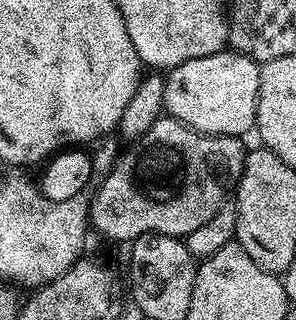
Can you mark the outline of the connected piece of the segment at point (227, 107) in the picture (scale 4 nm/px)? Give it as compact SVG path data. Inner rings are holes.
M233 50L208 54L204 58L192 58L165 73L164 98L162 106L167 117L179 120L186 127L202 132L205 136L245 137L246 131L254 128L254 115L258 101L259 65L252 58L242 56Z

